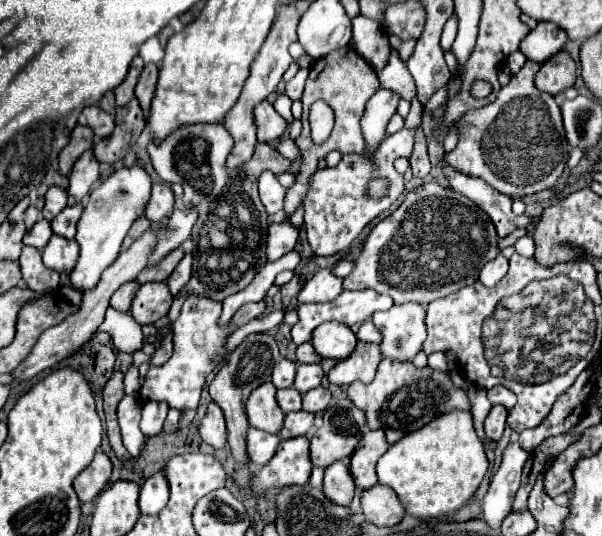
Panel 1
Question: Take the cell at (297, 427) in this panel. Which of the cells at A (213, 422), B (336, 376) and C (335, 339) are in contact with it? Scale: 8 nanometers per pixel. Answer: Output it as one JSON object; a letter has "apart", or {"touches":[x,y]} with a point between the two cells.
{"A":"apart","B":"apart","C":"apart"}

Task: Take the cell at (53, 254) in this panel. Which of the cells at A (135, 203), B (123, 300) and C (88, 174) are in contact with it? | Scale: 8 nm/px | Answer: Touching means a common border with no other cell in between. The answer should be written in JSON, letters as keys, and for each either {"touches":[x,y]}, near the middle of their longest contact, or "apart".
{"A":{"touches":[78,255]},"B":"apart","C":"apart"}

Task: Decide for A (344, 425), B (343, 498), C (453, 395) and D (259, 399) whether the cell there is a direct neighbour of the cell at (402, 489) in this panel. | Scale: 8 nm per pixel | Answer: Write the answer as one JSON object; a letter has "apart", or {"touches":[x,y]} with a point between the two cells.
{"A":"apart","B":"apart","C":{"touches":[428,422]},"D":"apart"}

